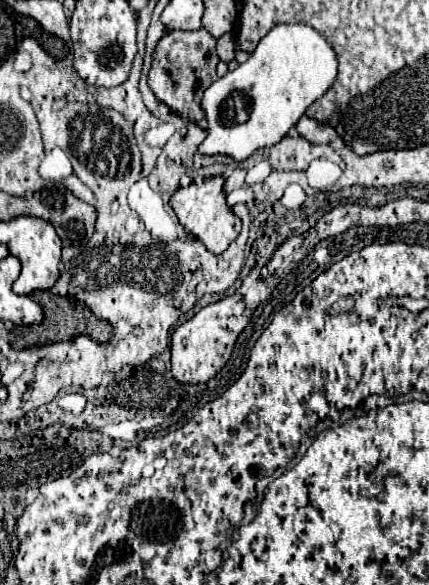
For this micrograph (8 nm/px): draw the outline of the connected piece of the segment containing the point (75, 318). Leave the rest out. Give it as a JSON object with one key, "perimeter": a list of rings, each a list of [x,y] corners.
{"perimeter":[[[35,291],[33,295],[33,301],[37,301],[41,307],[43,307],[43,321],[37,329],[37,335],[39,335],[39,343],[55,343],[55,341],[69,341],[77,335],[89,335],[93,341],[97,343],[105,343],[109,341],[111,337],[111,331],[113,327],[103,321],[103,319],[97,319],[81,301],[73,299],[73,297],[61,297],[61,295],[53,295],[51,291]]]}

